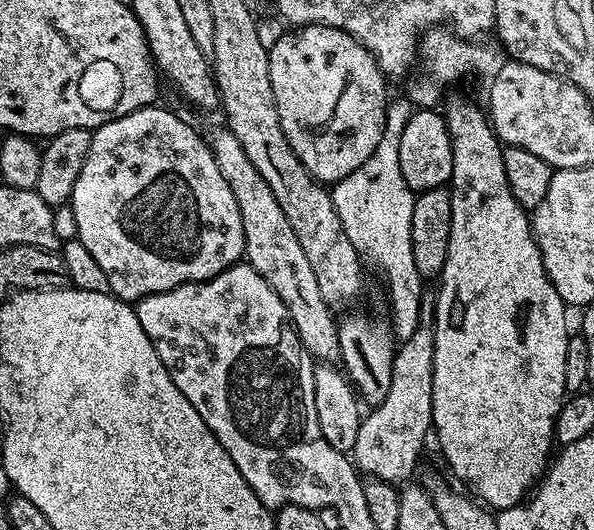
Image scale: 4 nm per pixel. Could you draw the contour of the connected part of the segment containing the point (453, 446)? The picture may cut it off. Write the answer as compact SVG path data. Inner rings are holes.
M450 98L444 109L448 136L452 144L452 176L448 183L452 200L452 220L448 236L448 256L444 260L444 268L437 283L438 294L434 304L435 356L432 368L432 412L434 413L433 429L438 432L438 446L450 465L450 470L462 482L474 485L473 493L491 511L507 510L523 501L526 489L529 491L541 479L548 469L548 463L555 449L554 420L557 418L564 399L567 397L564 384L564 355L568 353L570 334L566 330L566 313L568 307L563 302L560 292L550 282L542 263L542 253L538 241L534 239L532 218L525 208L512 196L508 188L508 178L504 176L503 143L494 134L494 128L488 121L485 109L473 106L466 98Z

